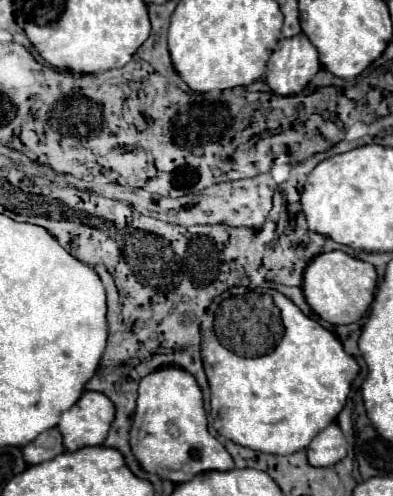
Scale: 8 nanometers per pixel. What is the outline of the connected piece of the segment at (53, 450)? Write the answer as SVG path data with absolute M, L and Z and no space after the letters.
M54 427L54 429L40 433L32 443L28 443L24 447L24 461L28 465L36 465L36 463L42 463L42 461L48 461L48 459L60 455L62 451L64 451L62 435Z

